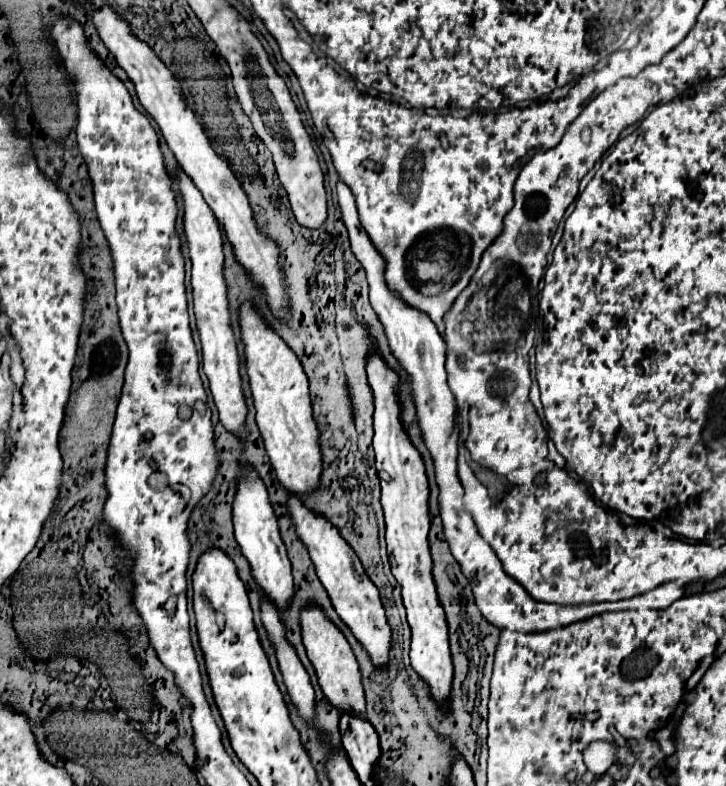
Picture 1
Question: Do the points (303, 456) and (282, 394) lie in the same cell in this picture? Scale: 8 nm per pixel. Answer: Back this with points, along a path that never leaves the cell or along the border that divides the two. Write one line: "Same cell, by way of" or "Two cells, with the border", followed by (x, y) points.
Same cell, by way of (295, 430), (289, 412)

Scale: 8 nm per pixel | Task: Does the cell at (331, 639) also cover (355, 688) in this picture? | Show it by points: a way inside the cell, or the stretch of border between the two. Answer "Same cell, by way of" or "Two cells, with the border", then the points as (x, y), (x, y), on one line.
Same cell, by way of (331, 644)

